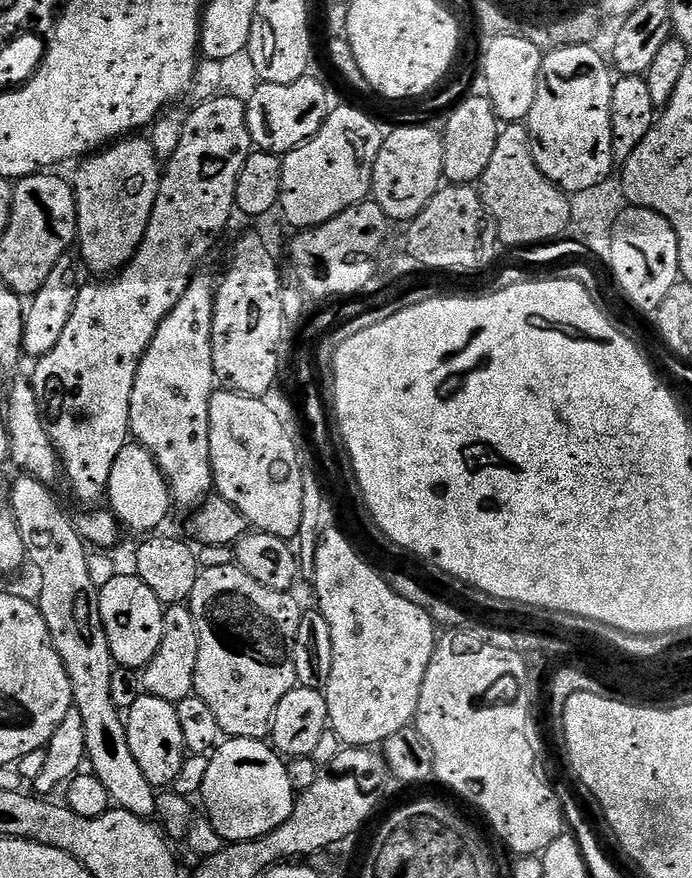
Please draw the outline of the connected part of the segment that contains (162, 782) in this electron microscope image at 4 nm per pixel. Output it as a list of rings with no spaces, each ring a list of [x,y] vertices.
[[[141,694],[138,702],[134,702],[134,706],[126,710],[124,725],[130,750],[142,774],[146,774],[146,782],[150,782],[157,790],[167,789],[178,778],[178,770],[182,770],[182,762],[186,755],[176,705],[162,698]]]

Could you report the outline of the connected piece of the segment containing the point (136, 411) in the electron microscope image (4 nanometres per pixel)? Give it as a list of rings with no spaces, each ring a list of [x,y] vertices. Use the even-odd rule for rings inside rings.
[[[197,275],[191,286],[178,298],[178,306],[166,314],[162,326],[154,334],[138,374],[134,378],[134,394],[130,394],[130,432],[138,443],[156,459],[157,466],[168,480],[172,498],[177,505],[195,510],[213,491],[210,466],[210,398],[217,391],[218,381],[212,357],[212,331],[214,330],[214,302],[216,288],[204,277]]]

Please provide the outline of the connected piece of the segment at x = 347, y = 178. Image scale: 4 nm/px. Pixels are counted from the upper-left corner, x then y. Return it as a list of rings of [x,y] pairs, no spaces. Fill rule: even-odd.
[[[348,104],[342,105],[341,108],[340,105],[333,107],[326,122],[322,122],[322,130],[318,130],[314,138],[283,157],[282,190],[278,208],[279,211],[284,211],[284,216],[293,224],[293,229],[317,228],[319,224],[330,222],[330,218],[342,214],[342,210],[369,199],[374,162],[378,158],[378,150],[384,138],[385,133],[380,132],[379,126],[362,109],[351,108]]]

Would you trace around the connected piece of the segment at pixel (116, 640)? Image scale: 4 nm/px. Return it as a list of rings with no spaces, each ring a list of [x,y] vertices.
[[[117,574],[98,591],[102,626],[106,630],[106,642],[110,642],[112,659],[121,668],[144,669],[154,654],[158,654],[158,646],[162,646],[165,605],[160,603],[154,590],[134,574]]]

